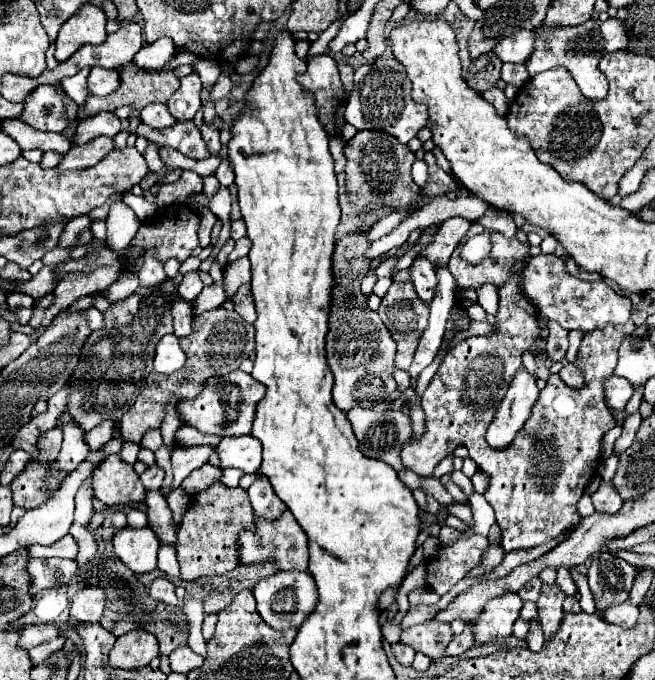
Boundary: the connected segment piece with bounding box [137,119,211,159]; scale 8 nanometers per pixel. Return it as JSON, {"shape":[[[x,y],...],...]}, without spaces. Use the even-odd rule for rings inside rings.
{"shape":[[[193,119],[191,121],[177,121],[171,127],[153,129],[153,131],[145,123],[141,123],[137,129],[137,135],[147,137],[151,141],[157,141],[161,147],[173,147],[191,159],[211,157],[205,141],[201,137],[201,131]]]}

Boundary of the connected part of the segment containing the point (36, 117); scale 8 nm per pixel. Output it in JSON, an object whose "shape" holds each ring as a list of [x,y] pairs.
{"shape":[[[39,85],[23,101],[23,123],[35,129],[63,131],[65,129],[65,103],[53,85]]]}

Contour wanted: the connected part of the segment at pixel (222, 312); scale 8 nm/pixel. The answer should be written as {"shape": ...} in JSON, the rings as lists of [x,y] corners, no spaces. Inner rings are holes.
{"shape":[[[223,307],[211,309],[203,315],[193,317],[193,331],[187,337],[181,337],[181,349],[187,355],[187,363],[181,371],[175,371],[171,375],[159,375],[149,373],[143,391],[139,393],[137,401],[129,407],[129,411],[123,415],[119,429],[123,433],[125,441],[139,443],[143,435],[149,429],[157,429],[165,417],[165,401],[169,395],[177,395],[179,399],[191,399],[199,395],[199,389],[205,385],[209,377],[225,375],[229,371],[239,369],[241,361],[247,359],[255,347],[255,329],[251,323],[243,321],[239,313],[227,311]]]}

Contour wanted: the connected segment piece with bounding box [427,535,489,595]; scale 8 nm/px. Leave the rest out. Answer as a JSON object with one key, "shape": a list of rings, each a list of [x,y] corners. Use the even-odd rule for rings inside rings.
{"shape":[[[473,535],[469,539],[461,539],[453,545],[441,547],[439,555],[427,561],[427,583],[429,587],[445,595],[457,581],[461,581],[473,567],[479,565],[483,551],[487,549],[487,537]]]}

